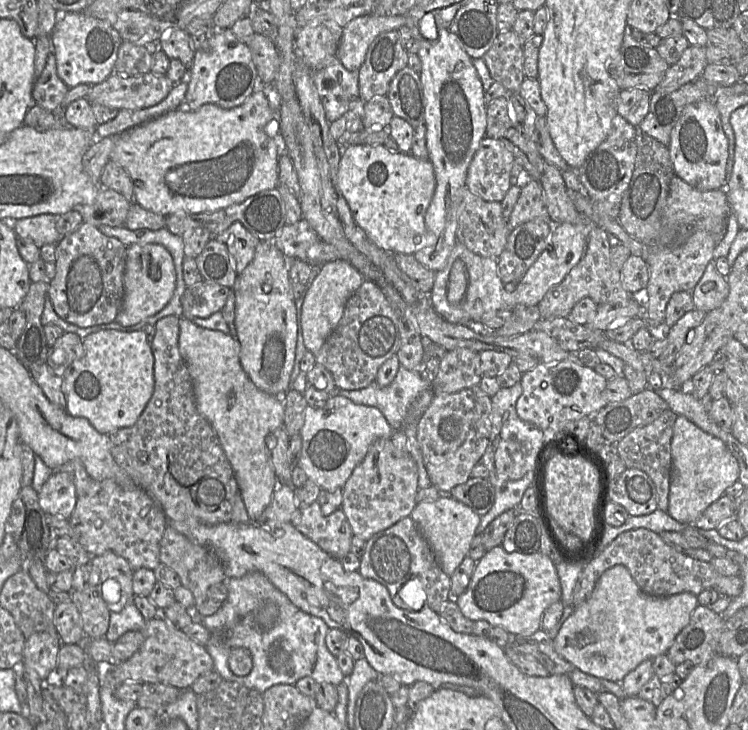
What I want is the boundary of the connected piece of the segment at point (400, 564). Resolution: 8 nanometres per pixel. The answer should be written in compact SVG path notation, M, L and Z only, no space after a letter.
M405 517L390 528L373 535L366 541L365 553L360 559L359 573L368 579L376 580L384 585L393 602L404 609L420 611L429 606L439 613L442 605L450 598L451 578L441 568L436 556L411 517Z

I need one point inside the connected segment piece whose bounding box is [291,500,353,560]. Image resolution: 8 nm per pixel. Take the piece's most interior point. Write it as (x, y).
(333, 533)

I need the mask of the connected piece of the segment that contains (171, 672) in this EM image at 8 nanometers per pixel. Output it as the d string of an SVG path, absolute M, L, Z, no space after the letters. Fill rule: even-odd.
M165 618L149 620L141 631L144 634L142 646L128 660L113 665L113 678L117 687L125 682L140 682L188 689L200 676L214 670L213 659L205 646L192 640L183 630L176 628Z

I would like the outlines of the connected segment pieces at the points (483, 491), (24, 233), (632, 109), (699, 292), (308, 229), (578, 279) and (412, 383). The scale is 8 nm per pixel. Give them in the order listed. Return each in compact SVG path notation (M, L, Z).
M470 477L465 483L454 487L449 495L481 517L492 508L495 501L495 489L487 478Z
M40 214L16 221L15 233L23 239L31 239L39 248L58 243L62 238L57 230L58 216Z
M638 87L619 92L617 111L627 122L638 127L649 112L651 91Z
M715 261L706 266L703 276L692 292L695 308L705 313L720 307L729 294L729 286L725 277L715 269Z
M302 218L293 225L284 225L276 234L273 243L288 259L306 261L308 248L321 240L307 220Z
M594 227L589 233L587 247L581 260L562 282L550 288L538 303L541 318L568 318L573 307L583 298L590 298L597 305L628 304L632 295L623 288L621 273L611 265L610 250L608 233L600 227Z
M400 365L396 377L389 386L380 387L376 381L374 381L368 387L360 390L342 390L337 388L333 393L347 397L355 404L376 407L394 429L401 428L404 431L408 439L408 451L418 468L419 489L428 488L432 484L423 461L420 445L417 440L417 422L408 422L408 419L410 417L412 403L416 400L420 392L430 388L431 383L423 379L418 370L408 370Z

